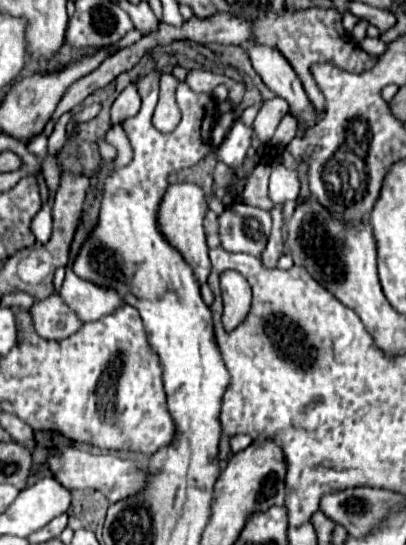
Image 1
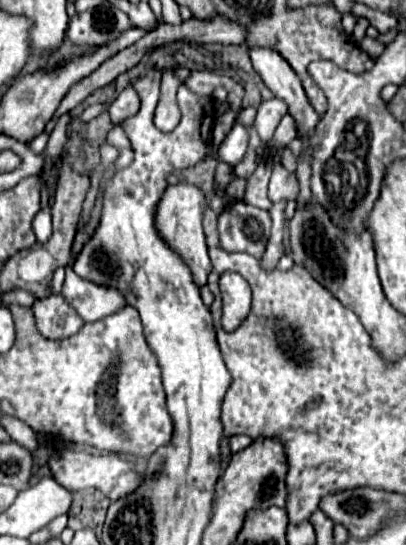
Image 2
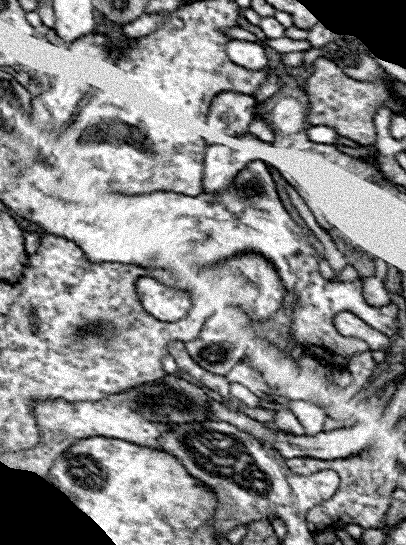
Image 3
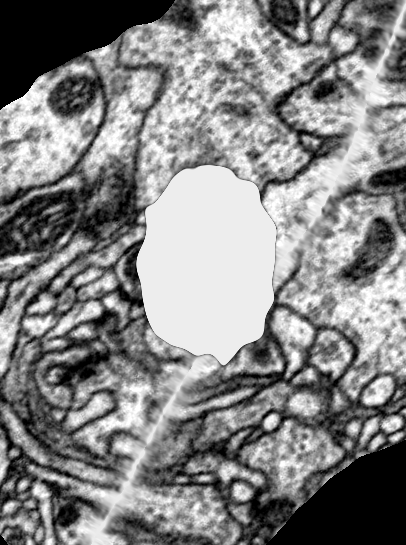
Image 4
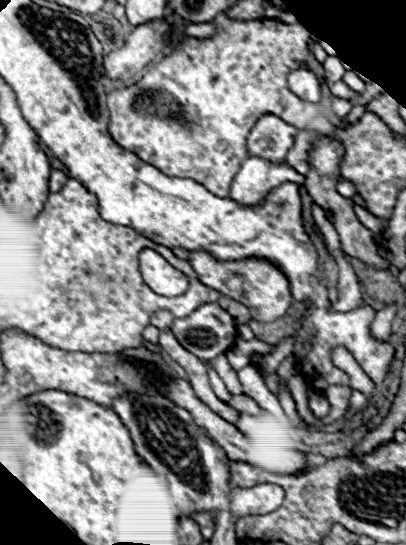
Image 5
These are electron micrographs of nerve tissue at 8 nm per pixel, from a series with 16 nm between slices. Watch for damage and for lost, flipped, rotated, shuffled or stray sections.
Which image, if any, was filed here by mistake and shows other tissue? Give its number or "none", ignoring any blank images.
none

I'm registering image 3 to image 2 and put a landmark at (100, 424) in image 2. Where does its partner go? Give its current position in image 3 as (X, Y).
(106, 119)

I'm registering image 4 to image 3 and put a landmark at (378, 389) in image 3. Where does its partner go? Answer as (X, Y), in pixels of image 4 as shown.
(29, 403)

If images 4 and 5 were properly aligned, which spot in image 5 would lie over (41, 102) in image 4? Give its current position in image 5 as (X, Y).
(50, 453)

